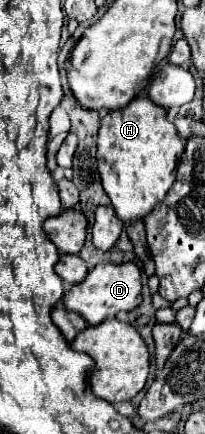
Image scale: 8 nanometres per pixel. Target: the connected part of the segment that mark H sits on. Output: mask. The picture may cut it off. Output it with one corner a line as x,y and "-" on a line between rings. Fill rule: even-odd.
136,97
134,103
128,103
128,107
108,111
102,117
96,143
96,161
102,187
116,211
110,205
96,209
92,241
96,249
108,251
118,241
124,223
144,219
152,207
166,197
166,191
176,179
176,163
184,151
184,141
180,139
176,127
166,119
166,111
162,107
148,97

